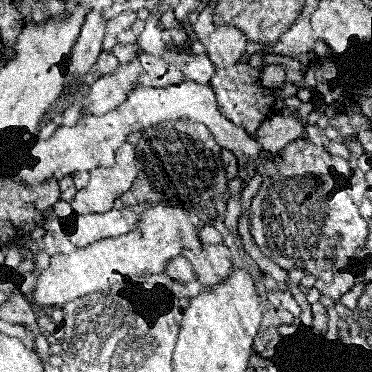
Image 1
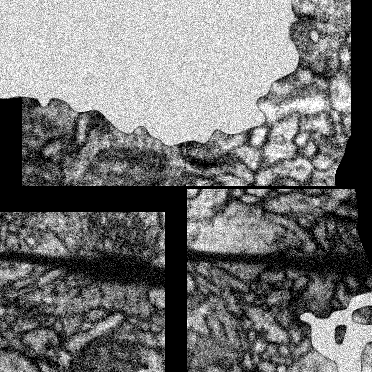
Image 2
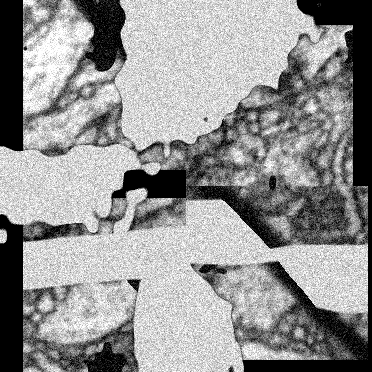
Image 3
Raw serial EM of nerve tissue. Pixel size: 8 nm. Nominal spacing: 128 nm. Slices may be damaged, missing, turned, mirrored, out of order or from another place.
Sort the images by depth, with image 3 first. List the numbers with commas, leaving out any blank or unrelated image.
3, 1, 2

